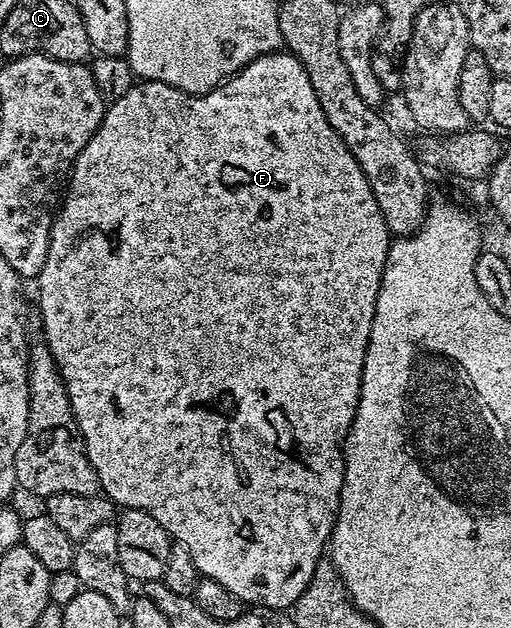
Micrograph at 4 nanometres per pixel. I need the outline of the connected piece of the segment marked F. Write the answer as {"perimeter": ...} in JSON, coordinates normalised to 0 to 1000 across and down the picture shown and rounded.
{"perimeter":[[[538,81],[538,83],[534,83],[534,84],[519,84],[519,86],[517,86],[517,88],[515,88],[515,89],[509,89],[509,91],[499,91],[499,92],[495,92],[495,96],[493,96],[493,97],[491,97],[491,99],[489,99],[489,102],[485,102],[485,104],[479,104],[479,105],[477,105],[477,108],[476,108],[476,110],[472,110],[472,111],[470,111],[470,115],[468,115],[468,116],[464,116],[464,118],[460,118],[460,119],[456,119],[456,121],[452,121],[452,123],[448,123],[448,124],[446,124],[446,127],[444,127],[444,129],[440,129],[440,131],[436,131],[436,134],[432,134],[432,135],[431,135],[431,137],[429,137],[429,139],[425,139],[425,140],[421,140],[421,142],[413,142],[413,145],[409,145],[409,148],[386,148],[386,150],[382,150],[382,151],[378,151],[378,150],[372,150],[372,148],[358,148],[358,146],[356,146],[356,143],[352,143],[352,142],[342,142],[342,140],[341,140],[341,139],[333,139],[333,137],[331,137],[331,135],[327,135],[327,134],[325,134],[325,132],[317,132],[317,131],[315,131],[315,129],[284,129],[284,127],[276,127],[276,129],[274,129],[274,131],[272,131],[272,132],[266,132],[266,134],[260,134],[260,135],[258,135],[258,137],[256,137],[256,139],[254,139],[254,140],[250,140],[250,143],[249,143],[249,145],[247,145],[247,148],[245,148],[245,150],[239,150],[239,153],[237,153],[237,154],[229,154],[229,156],[225,156],[225,159],[221,159],[221,161],[219,161],[219,162],[217,162],[217,166],[213,166],[213,167],[211,167],[211,169],[209,169],[209,172],[205,172],[205,175],[204,175],[204,188],[202,188],[202,189],[200,189],[200,196],[198,196],[198,197],[196,197],[196,201],[194,201],[194,202],[192,202],[192,209],[190,209],[190,210],[188,210],[188,212],[186,212],[186,213],[184,213],[184,215],[182,215],[182,218],[178,218],[178,220],[176,220],[176,221],[174,221],[174,223],[172,223],[172,226],[170,226],[170,228],[168,228],[168,234],[166,234],[166,236],[164,236],[164,237],[162,237],[162,240],[160,240],[160,242],[159,242],[159,244],[155,244],[155,247],[151,247],[151,250],[149,250],[149,261],[147,261],[147,263],[143,263],[143,264],[141,264],[141,268],[139,268],[139,271],[137,271],[137,287],[135,287],[135,288],[133,288],[133,290],[131,290],[131,295],[129,295],[129,307],[131,307],[131,301],[133,301],[133,315],[129,315],[129,317],[127,317],[127,320],[125,320],[125,328],[121,328],[121,330],[119,330],[119,333],[117,333],[117,341],[115,341],[115,339],[114,339],[114,338],[112,338],[112,339],[110,339],[110,341],[108,341],[108,346],[106,346],[106,350],[104,350],[104,355],[102,355],[102,373],[100,373],[100,374],[98,374],[98,390],[96,390],[96,393],[94,393],[94,404],[92,404],[92,406],[90,406],[90,419],[82,419],[82,432],[80,432],[80,433],[78,433],[78,439],[76,439],[76,443],[74,443],[74,452],[78,452],[78,511],[80,511],[80,514],[82,514],[82,516],[86,516],[86,530],[82,530],[82,537],[84,537],[84,541],[88,541],[88,543],[92,543],[92,546],[94,546],[94,556],[96,556],[96,559],[100,559],[100,562],[102,562],[102,564],[104,564],[104,565],[106,565],[106,572],[108,572],[108,573],[110,573],[110,583],[112,583],[112,584],[114,584],[114,591],[115,591],[115,592],[117,592],[117,600],[119,600],[119,602],[121,602],[121,605],[125,605],[125,615],[127,615],[127,616],[129,616],[129,623],[131,623],[131,624],[133,624],[133,634],[135,634],[135,635],[137,635],[137,642],[139,642],[139,643],[141,643],[141,661],[143,661],[143,664],[147,664],[147,666],[149,666],[149,672],[151,672],[151,674],[153,674],[153,680],[155,680],[155,682],[157,682],[157,689],[159,689],[159,691],[160,691],[160,694],[162,694],[162,696],[164,696],[164,717],[168,717],[168,720],[170,720],[170,721],[172,721],[172,729],[174,729],[174,731],[176,731],[176,737],[178,737],[178,739],[180,739],[180,742],[182,742],[182,744],[184,744],[184,750],[186,750],[186,752],[188,752],[188,755],[190,755],[190,756],[192,756],[192,763],[194,763],[194,764],[196,764],[196,775],[198,775],[198,780],[200,780],[200,785],[202,785],[202,790],[207,790],[207,791],[213,791],[213,795],[217,795],[217,796],[219,796],[219,799],[223,799],[223,801],[225,801],[225,803],[227,803],[227,804],[229,804],[229,806],[235,806],[235,807],[241,807],[241,809],[243,809],[243,811],[276,811],[276,812],[278,812],[278,814],[286,814],[286,815],[288,815],[288,817],[292,817],[292,818],[294,818],[294,820],[301,820],[301,826],[309,826],[309,833],[317,833],[317,839],[319,839],[319,841],[321,841],[321,844],[325,844],[325,847],[329,847],[329,854],[331,854],[331,855],[335,855],[335,857],[337,857],[337,860],[339,860],[339,863],[342,863],[342,866],[348,866],[348,868],[360,868],[360,869],[362,869],[362,871],[364,871],[364,877],[372,877],[372,890],[380,890],[380,903],[382,903],[382,904],[384,904],[384,911],[386,911],[386,914],[389,914],[389,917],[391,917],[391,919],[409,919],[409,920],[411,920],[411,922],[419,922],[419,928],[434,928],[434,935],[442,935],[442,941],[450,941],[450,947],[466,947],[466,954],[468,954],[468,955],[470,955],[470,957],[476,957],[476,959],[477,959],[477,962],[479,962],[479,965],[485,965],[485,967],[507,967],[507,968],[509,968],[509,970],[511,970],[511,971],[517,971],[517,970],[532,970],[532,971],[524,971],[524,973],[564,973],[564,971],[569,971],[569,968],[571,968],[571,962],[573,962],[573,960],[577,960],[577,959],[579,959],[579,955],[581,955],[581,954],[583,954],[583,947],[591,947],[591,941],[599,941],[599,928],[607,928],[607,916],[614,916],[614,903],[616,903],[616,901],[618,901],[618,900],[620,900],[620,898],[622,898],[622,895],[624,895],[624,893],[628,893],[628,892],[630,892],[630,889],[632,889],[632,887],[634,887],[634,885],[636,885],[636,881],[638,881],[638,869],[640,869],[640,868],[642,868],[642,866],[644,866],[644,861],[646,861],[646,857],[648,857],[648,854],[650,854],[650,836],[652,836],[652,833],[654,833],[654,831],[656,831],[656,830],[658,830],[658,815],[659,815],[659,814],[661,814],[661,801],[663,801],[663,799],[665,799],[665,777],[667,777],[667,775],[669,775],[669,769],[671,769],[671,768],[673,768],[673,717],[671,717],[671,713],[669,713],[669,710],[671,710],[671,705],[673,705],[673,699],[675,699],[675,696],[679,696],[679,694],[681,694],[681,683],[683,683],[683,680],[687,680],[687,677],[689,677],[689,669],[691,669],[691,667],[693,667],[693,661],[695,661],[695,659],[697,659],[697,650],[699,650],[699,648],[701,648],[701,642],[703,642],[703,640],[705,640],[705,605],[706,605],[706,604],[708,604],[708,591],[710,591],[710,589],[712,589],[712,567],[714,567],[714,565],[716,565],[716,553],[718,553],[718,551],[720,551],[720,541],[722,541],[722,540],[724,540],[724,521],[726,521],[726,519],[728,519],[728,510],[730,510],[730,508],[732,508],[732,489],[734,489],[734,487],[736,487],[736,470],[738,470],[738,467],[740,467],[740,457],[742,457],[742,455],[744,455],[744,444],[746,444],[746,438],[748,438],[748,432],[750,432],[750,430],[751,430],[751,419],[753,419],[753,412],[755,412],[755,411],[759,411],[759,392],[761,392],[761,389],[763,389],[763,373],[761,373],[761,369],[759,369],[759,358],[757,358],[757,357],[755,357],[755,355],[753,355],[753,352],[751,352],[751,344],[750,344],[750,342],[748,342],[748,336],[746,336],[746,334],[744,334],[744,331],[742,331],[742,330],[740,330],[740,317],[732,317],[732,304],[724,304],[724,291],[716,291],[716,279],[708,279],[708,266],[701,266],[701,260],[699,260],[699,258],[697,258],[697,255],[695,255],[695,253],[693,253],[693,247],[685,247],[685,240],[683,240],[683,239],[681,239],[681,236],[679,236],[679,234],[677,234],[677,228],[669,228],[669,221],[667,221],[667,220],[665,220],[665,218],[663,218],[663,217],[661,217],[661,215],[659,215],[659,212],[658,212],[658,210],[656,210],[656,209],[654,209],[654,202],[646,202],[646,196],[644,196],[644,194],[642,194],[642,191],[640,191],[640,189],[638,189],[638,183],[636,183],[636,182],[634,182],[634,178],[632,178],[632,177],[630,177],[630,164],[622,164],[622,151],[614,151],[614,139],[607,139],[607,126],[605,126],[605,124],[603,124],[603,121],[601,121],[601,119],[599,119],[599,113],[597,113],[597,111],[595,111],[595,108],[593,108],[593,107],[591,107],[591,100],[583,100],[583,94],[581,94],[581,92],[579,92],[579,91],[575,91],[575,89],[571,89],[571,86],[569,86],[569,84],[566,84],[566,83],[562,83],[562,81]]]}

